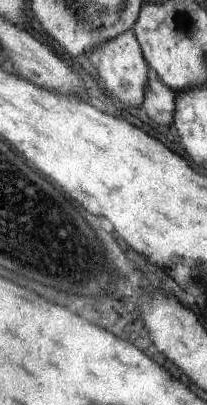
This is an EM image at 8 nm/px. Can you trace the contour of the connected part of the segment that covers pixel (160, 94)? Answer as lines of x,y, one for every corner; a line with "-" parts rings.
155,75
149,79
144,91
147,93
142,104
145,112
159,124
173,124
175,92

